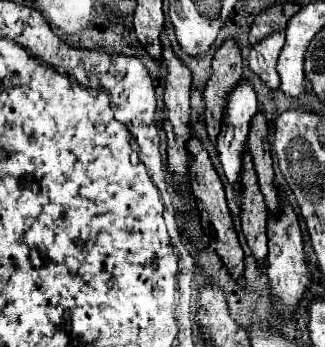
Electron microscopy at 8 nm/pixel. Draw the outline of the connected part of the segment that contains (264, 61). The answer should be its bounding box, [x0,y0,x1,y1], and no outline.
[249,31,285,87]

